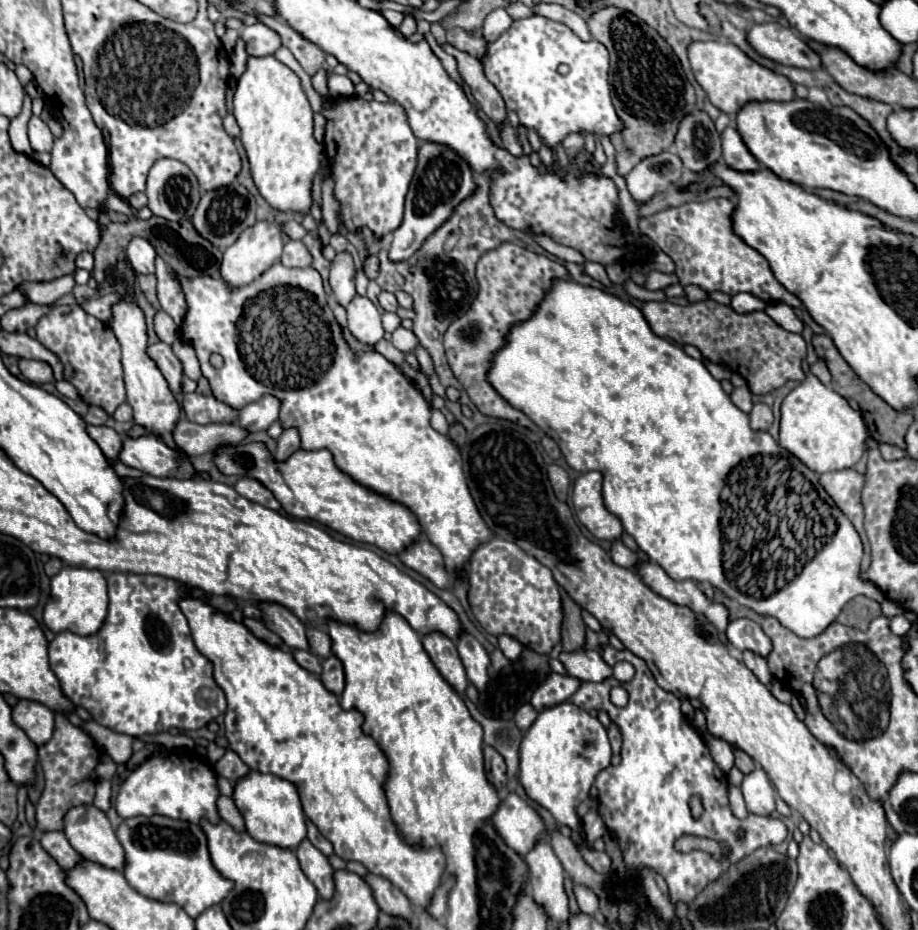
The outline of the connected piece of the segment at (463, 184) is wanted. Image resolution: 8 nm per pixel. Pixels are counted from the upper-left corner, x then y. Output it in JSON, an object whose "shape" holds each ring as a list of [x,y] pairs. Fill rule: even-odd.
{"shape":[[[423,143],[419,149],[419,161],[405,197],[405,213],[401,225],[393,231],[393,243],[389,247],[391,261],[407,261],[423,241],[441,227],[453,213],[453,209],[475,191],[471,167],[449,147]]]}

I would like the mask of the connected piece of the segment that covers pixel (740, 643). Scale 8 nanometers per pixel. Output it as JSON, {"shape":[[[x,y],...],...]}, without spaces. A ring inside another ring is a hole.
{"shape":[[[735,619],[727,625],[727,641],[737,647],[739,651],[753,651],[761,657],[767,657],[773,649],[769,637],[763,633],[763,629],[759,627],[759,623],[751,621],[751,619]]]}

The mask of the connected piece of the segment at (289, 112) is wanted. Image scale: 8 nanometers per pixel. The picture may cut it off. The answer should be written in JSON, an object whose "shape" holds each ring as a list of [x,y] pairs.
{"shape":[[[273,55],[247,57],[247,67],[233,95],[233,115],[241,127],[251,175],[263,199],[279,211],[307,213],[311,209],[311,181],[325,149],[313,137],[313,111],[299,77]]]}

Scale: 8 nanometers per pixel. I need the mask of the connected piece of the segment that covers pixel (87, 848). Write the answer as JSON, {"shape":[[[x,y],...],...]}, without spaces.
{"shape":[[[75,805],[75,807],[71,807],[63,817],[63,833],[65,833],[67,841],[71,843],[71,847],[81,857],[85,857],[89,861],[95,861],[95,863],[101,863],[109,869],[123,871],[123,865],[125,865],[123,847],[119,845],[107,815],[101,809],[97,809],[95,805]]]}

